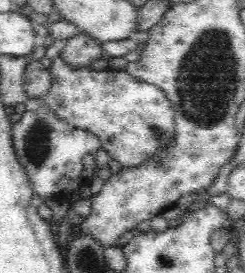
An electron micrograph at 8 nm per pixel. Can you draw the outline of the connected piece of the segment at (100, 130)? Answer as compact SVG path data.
M54 40L45 51L45 55L52 60L49 69L52 83L48 93L42 97L60 119L72 124L72 127L92 132L99 139L101 148L110 154L111 159L120 163L121 169L136 167L152 159L160 151L160 147L166 147L172 143L172 139L176 137L176 124L174 124L176 110L160 87L141 82L126 70L106 70L96 73L90 66L72 67L62 59L61 53L64 46L65 40Z

